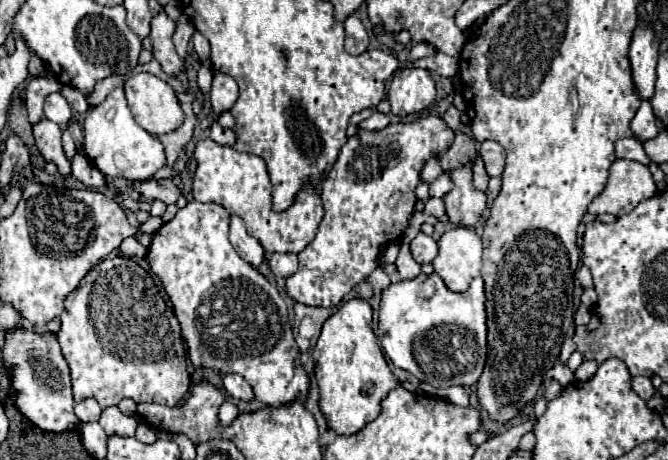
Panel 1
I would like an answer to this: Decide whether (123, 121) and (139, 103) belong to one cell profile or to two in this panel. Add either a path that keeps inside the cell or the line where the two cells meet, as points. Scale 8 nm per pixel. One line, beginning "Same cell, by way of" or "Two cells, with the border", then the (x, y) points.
Two cells, with the border (124, 87), (126, 101), (135, 122), (143, 130), (157, 137)

